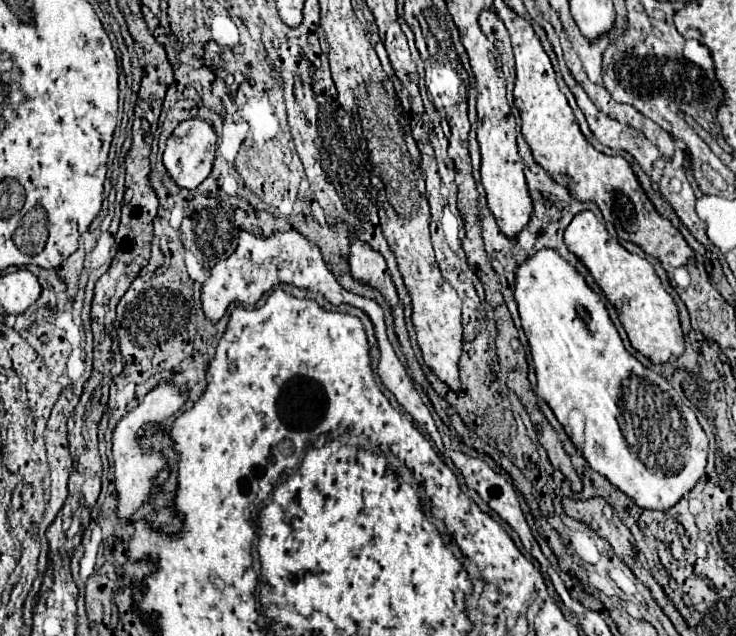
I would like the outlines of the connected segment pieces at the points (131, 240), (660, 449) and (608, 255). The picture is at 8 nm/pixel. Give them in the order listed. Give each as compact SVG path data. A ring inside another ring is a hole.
M130 187L130 195L124 195L126 207L122 207L122 221L120 231L116 235L116 257L108 269L106 275L102 275L96 283L94 301L92 301L92 327L106 327L106 331L114 331L110 323L116 319L116 305L122 299L122 295L128 291L130 283L138 277L138 273L146 267L150 259L150 247L152 247L152 221L156 217L154 211L154 189L144 191L144 187Z
M550 247L538 249L518 263L514 275L514 299L538 377L536 393L550 405L562 425L566 425L568 411L580 409L584 413L586 429L580 447L582 457L594 471L604 475L642 509L668 509L678 503L680 497L696 485L706 467L708 439L694 411L682 403L680 395L664 377L646 369L624 349L600 295L586 285L584 277L562 255Z
M582 211L572 219L566 227L564 243L574 255L578 255L578 259L582 259L582 263L586 263L594 281L618 311L618 319L636 351L648 357L654 365L666 363L684 353L684 335L676 303L670 293L666 293L654 267L646 259L632 255L616 239L612 239L604 223L600 223L592 211Z

